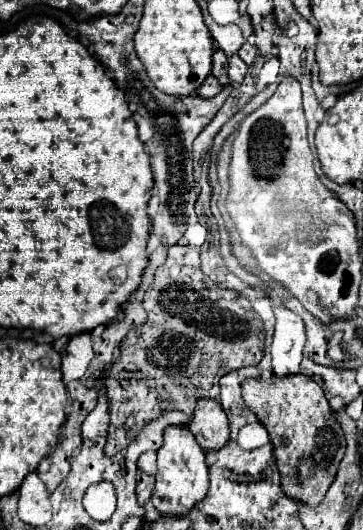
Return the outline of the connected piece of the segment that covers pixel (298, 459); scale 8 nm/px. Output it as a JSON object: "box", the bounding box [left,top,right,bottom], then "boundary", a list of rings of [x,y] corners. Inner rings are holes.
{"box":[241,374,345,504],"boundary":[[[273,374],[269,380],[245,380],[241,392],[245,406],[259,418],[271,436],[283,492],[303,504],[319,504],[335,480],[337,466],[345,454],[343,430],[327,404],[323,388],[305,374],[291,374],[287,378]]]}

